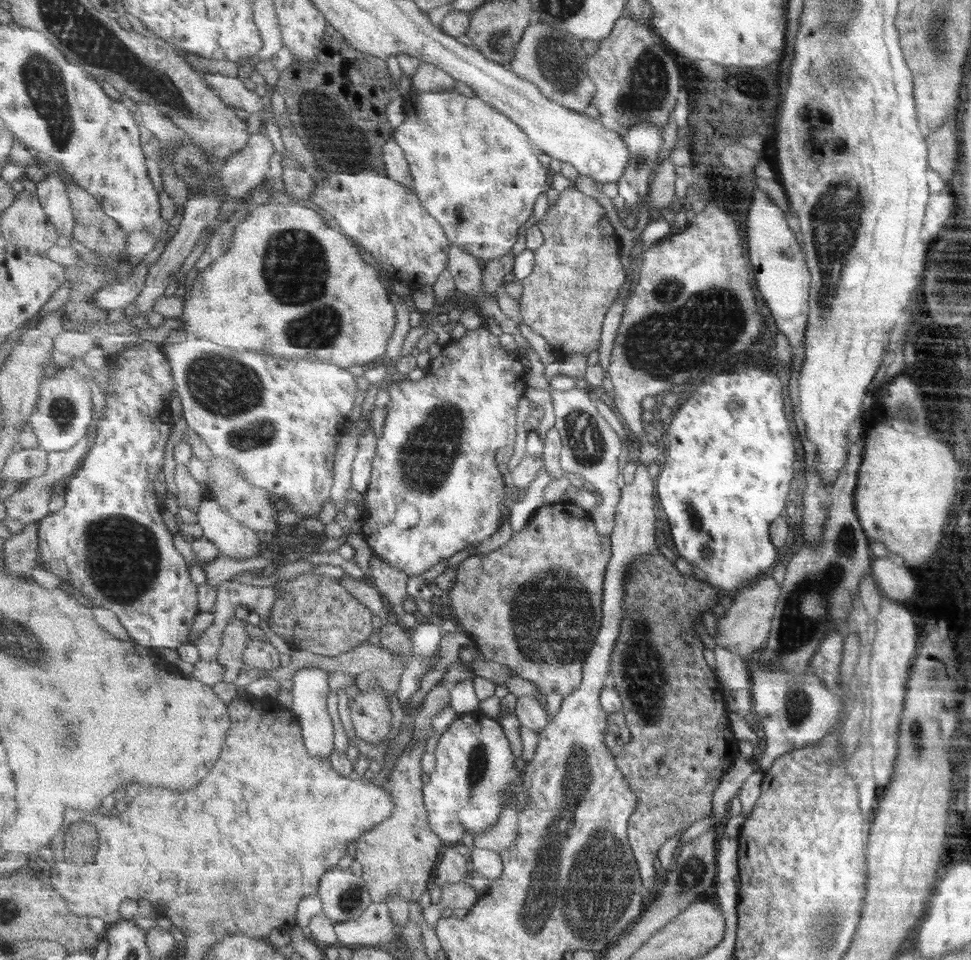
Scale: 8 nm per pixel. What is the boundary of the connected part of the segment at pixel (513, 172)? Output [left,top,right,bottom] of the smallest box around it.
[394,88,550,262]

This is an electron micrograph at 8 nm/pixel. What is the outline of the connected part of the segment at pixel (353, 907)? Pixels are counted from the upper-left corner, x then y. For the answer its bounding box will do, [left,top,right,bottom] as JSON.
[318,867,373,922]

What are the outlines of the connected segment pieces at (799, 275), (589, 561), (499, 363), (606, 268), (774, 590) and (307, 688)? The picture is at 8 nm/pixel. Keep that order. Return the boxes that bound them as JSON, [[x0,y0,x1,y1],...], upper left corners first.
[[747,187,811,360],[451,502,612,698],[362,327,528,576],[520,186,628,359],[714,576,781,659],[292,667,336,762]]

